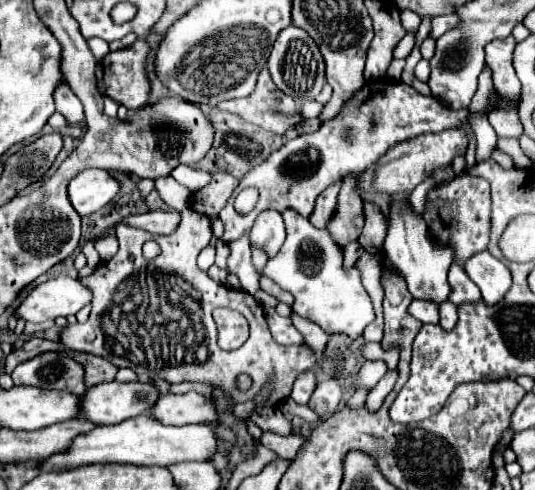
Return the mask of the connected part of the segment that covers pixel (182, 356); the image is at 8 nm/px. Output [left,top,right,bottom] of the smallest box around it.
[60,211,316,405]

